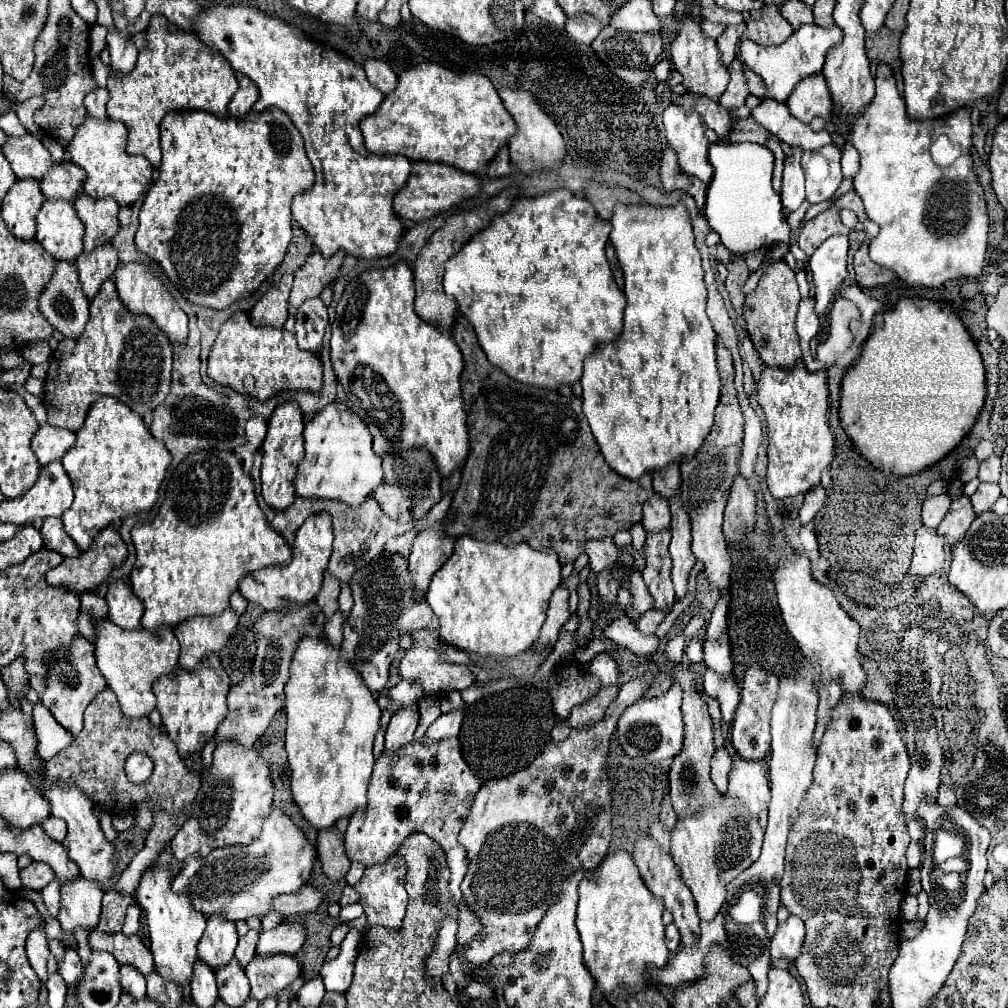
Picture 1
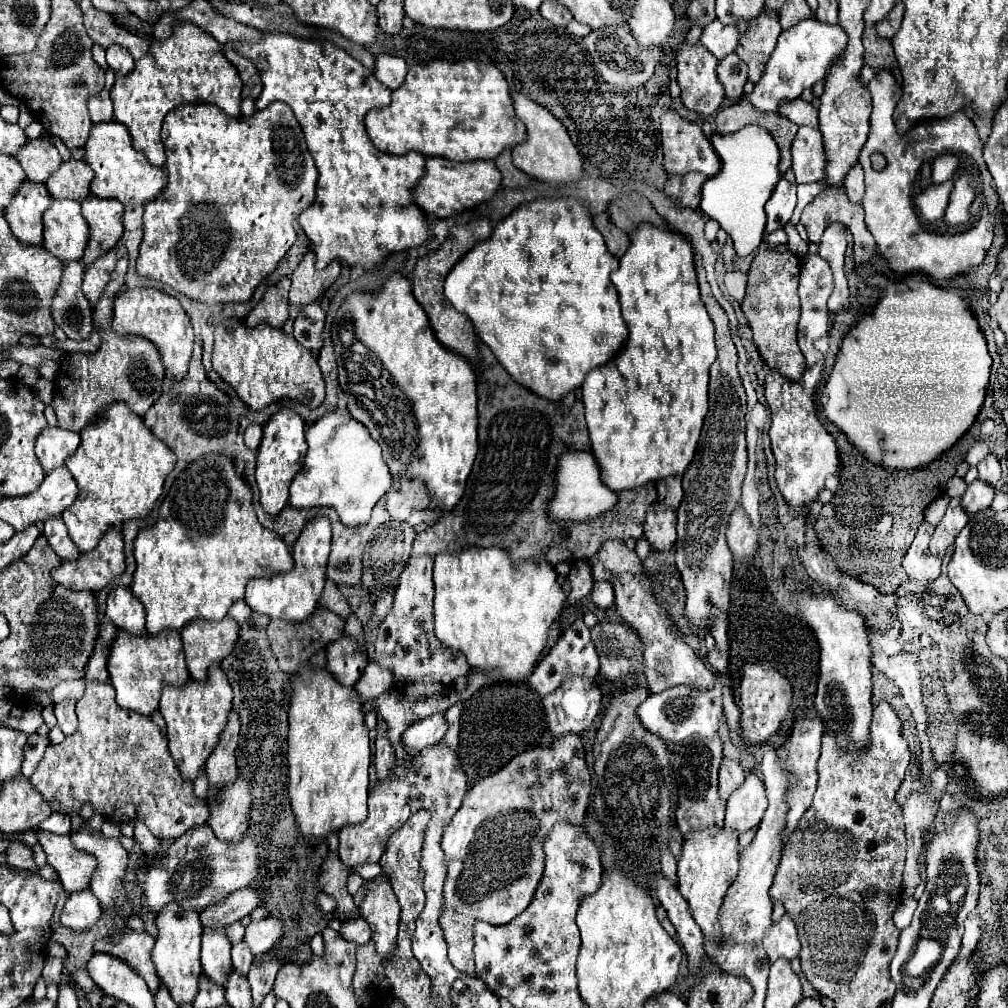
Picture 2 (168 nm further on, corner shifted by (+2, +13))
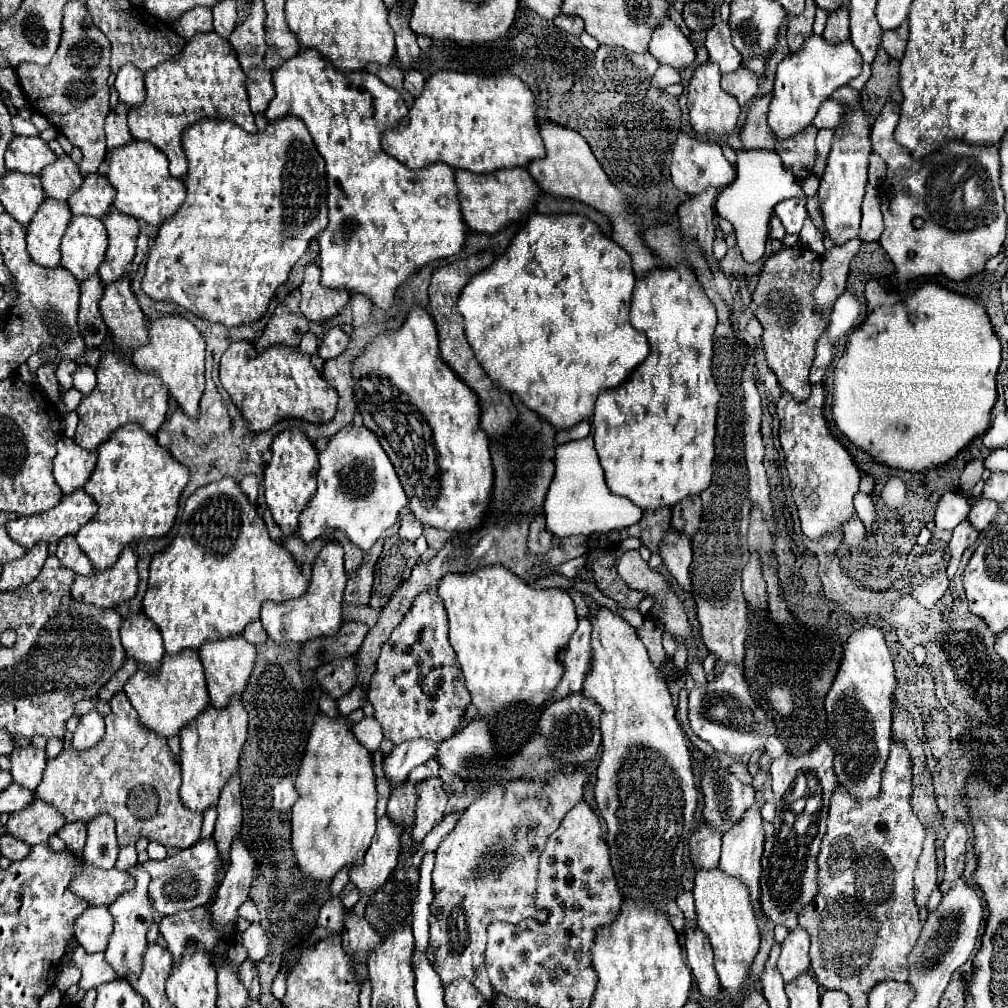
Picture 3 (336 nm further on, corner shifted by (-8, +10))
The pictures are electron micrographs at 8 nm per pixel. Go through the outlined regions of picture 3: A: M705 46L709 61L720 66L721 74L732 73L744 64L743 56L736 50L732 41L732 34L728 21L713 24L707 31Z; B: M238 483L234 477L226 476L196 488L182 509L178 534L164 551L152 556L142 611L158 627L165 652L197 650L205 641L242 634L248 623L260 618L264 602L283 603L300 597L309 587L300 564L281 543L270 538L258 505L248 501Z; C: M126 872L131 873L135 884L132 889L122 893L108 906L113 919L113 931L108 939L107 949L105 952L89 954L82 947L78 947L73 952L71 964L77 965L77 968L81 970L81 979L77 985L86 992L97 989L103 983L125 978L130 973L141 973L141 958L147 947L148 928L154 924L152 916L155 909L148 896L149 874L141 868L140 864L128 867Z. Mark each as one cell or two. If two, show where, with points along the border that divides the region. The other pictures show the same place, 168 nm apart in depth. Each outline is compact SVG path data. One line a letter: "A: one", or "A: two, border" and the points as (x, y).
A: one
B: one
C: two, border (105, 952), (105, 960), (119, 978)

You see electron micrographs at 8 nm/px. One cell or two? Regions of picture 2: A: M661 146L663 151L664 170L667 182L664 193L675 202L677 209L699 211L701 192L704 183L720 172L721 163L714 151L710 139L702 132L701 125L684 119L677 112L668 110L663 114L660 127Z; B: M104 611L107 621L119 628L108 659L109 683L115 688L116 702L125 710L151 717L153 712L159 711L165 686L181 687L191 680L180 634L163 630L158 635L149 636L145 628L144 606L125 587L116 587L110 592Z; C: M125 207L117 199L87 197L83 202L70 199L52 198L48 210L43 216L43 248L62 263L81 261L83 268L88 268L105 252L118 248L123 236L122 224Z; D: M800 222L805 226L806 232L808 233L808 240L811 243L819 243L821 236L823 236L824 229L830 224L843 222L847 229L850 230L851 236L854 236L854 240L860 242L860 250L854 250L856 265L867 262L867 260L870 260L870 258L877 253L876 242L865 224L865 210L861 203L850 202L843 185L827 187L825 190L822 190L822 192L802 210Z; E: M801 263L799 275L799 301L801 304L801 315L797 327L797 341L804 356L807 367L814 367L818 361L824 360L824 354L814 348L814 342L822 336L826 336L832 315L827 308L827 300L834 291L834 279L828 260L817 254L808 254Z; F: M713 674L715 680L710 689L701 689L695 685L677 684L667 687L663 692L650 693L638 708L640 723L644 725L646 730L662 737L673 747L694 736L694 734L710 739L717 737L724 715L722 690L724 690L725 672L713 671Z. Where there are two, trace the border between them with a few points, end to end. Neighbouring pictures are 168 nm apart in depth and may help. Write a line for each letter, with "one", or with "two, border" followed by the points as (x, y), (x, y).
A: two, border (667, 174), (684, 174), (689, 171), (697, 171), (707, 178)
B: two, border (119, 629), (124, 629), (135, 636), (146, 633)
C: two, border (81, 202), (81, 216), (88, 227), (88, 238), (80, 258), (81, 260)
D: one
E: one
F: one

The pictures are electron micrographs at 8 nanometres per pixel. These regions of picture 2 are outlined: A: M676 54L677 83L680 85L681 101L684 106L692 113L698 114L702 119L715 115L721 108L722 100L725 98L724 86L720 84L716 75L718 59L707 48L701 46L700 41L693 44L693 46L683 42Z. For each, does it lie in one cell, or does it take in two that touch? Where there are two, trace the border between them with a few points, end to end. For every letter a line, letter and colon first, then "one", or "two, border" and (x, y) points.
A: one

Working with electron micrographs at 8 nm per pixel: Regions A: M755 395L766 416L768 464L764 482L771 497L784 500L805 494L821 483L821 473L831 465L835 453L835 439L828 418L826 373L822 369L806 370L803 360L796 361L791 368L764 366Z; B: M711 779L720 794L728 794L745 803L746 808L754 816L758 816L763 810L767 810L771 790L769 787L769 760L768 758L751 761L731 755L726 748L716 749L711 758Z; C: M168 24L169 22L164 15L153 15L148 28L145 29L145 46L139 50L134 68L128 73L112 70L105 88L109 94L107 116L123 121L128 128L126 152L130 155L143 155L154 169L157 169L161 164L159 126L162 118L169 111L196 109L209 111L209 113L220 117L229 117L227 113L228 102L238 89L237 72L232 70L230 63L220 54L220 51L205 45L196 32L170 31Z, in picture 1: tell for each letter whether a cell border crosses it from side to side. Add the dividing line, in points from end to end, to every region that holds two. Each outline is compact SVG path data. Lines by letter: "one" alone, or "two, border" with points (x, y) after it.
A: one
B: two, border (732, 758), (728, 773), (727, 793)
C: one

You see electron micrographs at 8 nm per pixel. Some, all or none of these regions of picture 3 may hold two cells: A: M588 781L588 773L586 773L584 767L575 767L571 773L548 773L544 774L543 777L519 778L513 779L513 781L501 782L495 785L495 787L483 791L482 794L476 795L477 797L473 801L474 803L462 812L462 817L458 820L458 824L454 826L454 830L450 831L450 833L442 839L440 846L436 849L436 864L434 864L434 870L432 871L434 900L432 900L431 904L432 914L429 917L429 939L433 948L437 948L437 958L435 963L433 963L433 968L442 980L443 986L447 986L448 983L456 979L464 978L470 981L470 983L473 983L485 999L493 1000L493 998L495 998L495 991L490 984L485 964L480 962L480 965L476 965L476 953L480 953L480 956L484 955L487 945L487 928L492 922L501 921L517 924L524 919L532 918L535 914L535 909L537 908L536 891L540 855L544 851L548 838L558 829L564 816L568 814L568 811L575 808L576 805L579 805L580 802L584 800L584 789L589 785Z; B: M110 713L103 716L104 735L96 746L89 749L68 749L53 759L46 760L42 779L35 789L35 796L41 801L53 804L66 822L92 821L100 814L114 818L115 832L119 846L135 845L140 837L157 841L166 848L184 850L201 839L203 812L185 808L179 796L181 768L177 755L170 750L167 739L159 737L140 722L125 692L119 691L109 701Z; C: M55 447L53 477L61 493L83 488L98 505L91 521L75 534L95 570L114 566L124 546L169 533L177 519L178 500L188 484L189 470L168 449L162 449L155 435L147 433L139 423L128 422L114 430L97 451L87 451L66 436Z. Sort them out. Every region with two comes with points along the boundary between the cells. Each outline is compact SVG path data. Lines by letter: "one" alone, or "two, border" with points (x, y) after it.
A: one
B: one
C: two, border (97, 451), (94, 468), (83, 487)

